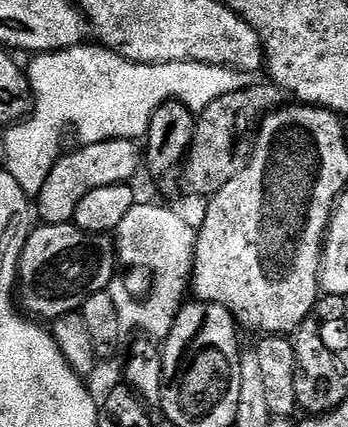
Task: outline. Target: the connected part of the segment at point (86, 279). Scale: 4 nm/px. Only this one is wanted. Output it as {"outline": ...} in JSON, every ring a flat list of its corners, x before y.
{"outline":[[72,222,51,224,50,226,34,225,29,231,29,239,25,241,25,247,21,253,21,263,17,265,20,305,30,315,36,316,38,319,46,318,46,320,80,311,81,304,86,298,99,293,100,290,109,289,109,281,112,280,113,271,116,269,117,251,112,237,85,232,74,226]]}

